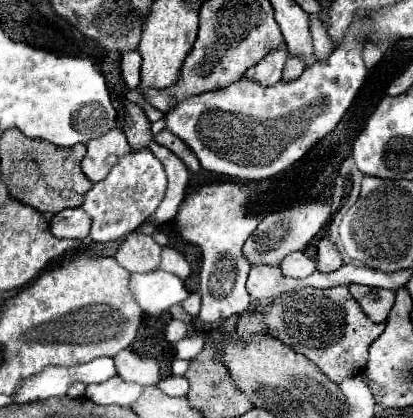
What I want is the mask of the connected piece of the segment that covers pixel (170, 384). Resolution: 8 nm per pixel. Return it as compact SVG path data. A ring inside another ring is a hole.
M172 375L162 379L158 387L169 396L182 397L187 395L189 383L183 376Z

